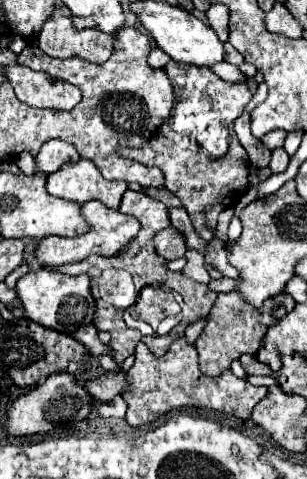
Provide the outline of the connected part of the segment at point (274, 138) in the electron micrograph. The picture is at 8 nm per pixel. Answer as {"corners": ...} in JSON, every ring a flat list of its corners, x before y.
{"corners":[[272,130,272,132,268,132,266,136,262,136,262,142,264,142,264,146,266,146,268,150,274,150,274,148,284,146,286,134,288,134,286,130]]}

